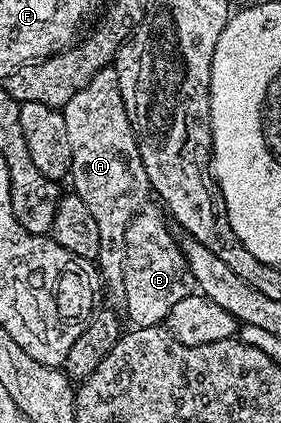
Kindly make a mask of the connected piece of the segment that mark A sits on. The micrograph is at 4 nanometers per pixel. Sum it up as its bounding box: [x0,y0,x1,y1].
[63,66,151,309]

